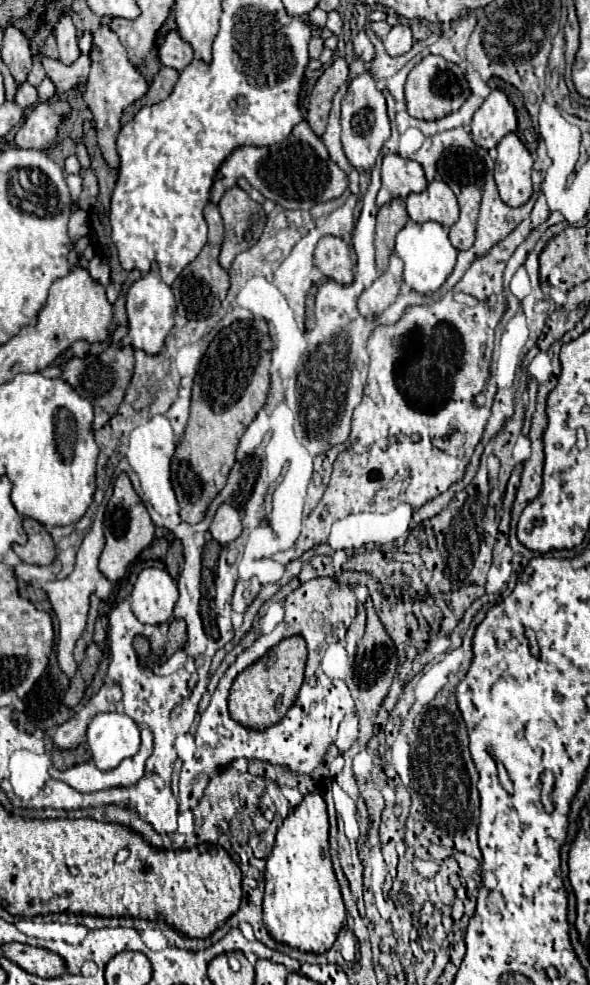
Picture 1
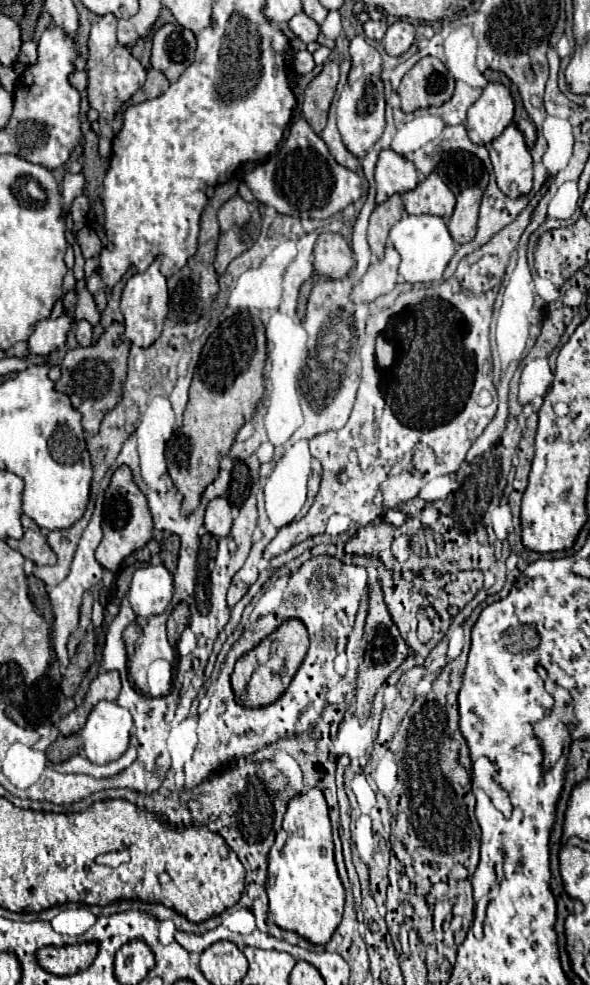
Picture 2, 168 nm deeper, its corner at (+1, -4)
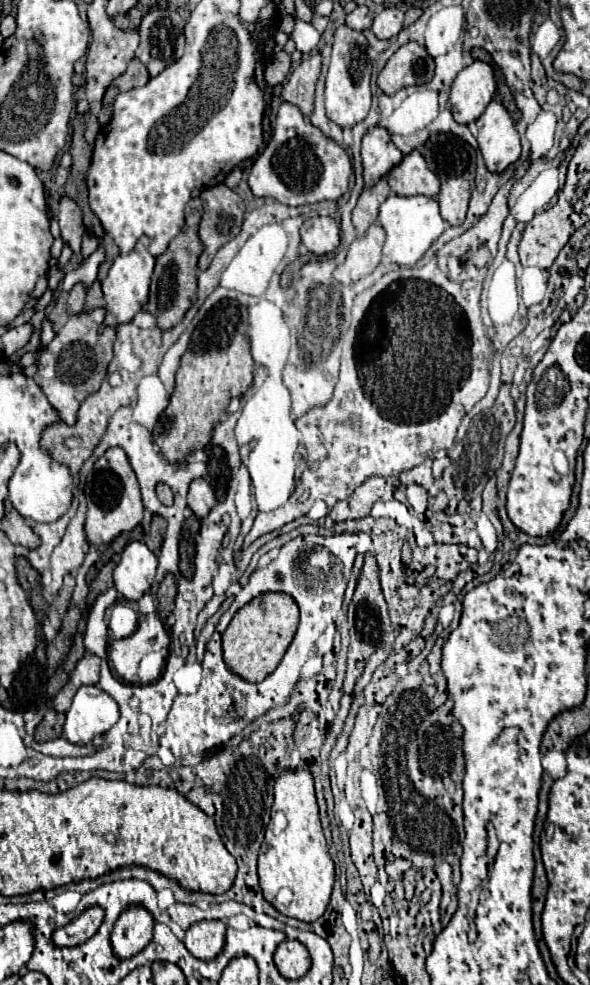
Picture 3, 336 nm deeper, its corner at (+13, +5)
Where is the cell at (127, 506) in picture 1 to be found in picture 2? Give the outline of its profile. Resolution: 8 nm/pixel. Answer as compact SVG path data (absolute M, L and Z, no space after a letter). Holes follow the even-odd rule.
M119 466L111 478L111 484L105 492L105 506L103 506L103 540L97 548L97 562L111 570L117 572L121 560L129 556L133 550L143 548L153 536L153 520L151 512L147 508L147 498L139 490L139 486L133 482L129 466Z

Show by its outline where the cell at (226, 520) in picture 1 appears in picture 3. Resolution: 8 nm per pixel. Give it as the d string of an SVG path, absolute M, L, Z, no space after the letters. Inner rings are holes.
M197 479L191 483L189 487L189 507L191 511L199 517L199 519L205 519L211 511L211 507L215 505L215 493L213 493L213 487L205 481L205 479Z

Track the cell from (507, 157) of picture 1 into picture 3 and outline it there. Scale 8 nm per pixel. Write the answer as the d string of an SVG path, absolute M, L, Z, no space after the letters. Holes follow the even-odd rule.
M499 101L489 103L481 119L475 121L475 127L481 155L491 173L503 173L519 159L519 133L515 131L511 115Z

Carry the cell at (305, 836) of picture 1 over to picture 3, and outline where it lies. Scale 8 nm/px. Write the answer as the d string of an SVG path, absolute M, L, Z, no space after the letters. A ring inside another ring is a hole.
M309 769L287 771L275 781L271 820L265 828L257 867L263 897L279 913L305 923L313 923L325 913L331 899L335 871L321 831L319 808Z

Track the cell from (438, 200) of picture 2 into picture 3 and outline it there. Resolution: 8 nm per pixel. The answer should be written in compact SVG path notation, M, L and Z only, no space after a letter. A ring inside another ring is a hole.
M419 151L405 155L403 161L389 171L387 183L391 191L401 197L413 197L413 195L437 197L439 195L439 179L427 167Z

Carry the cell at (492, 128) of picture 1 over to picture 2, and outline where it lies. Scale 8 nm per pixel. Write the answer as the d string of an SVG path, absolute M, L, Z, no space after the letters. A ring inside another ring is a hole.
M489 82L483 94L469 106L467 134L475 144L489 144L513 120L513 98L499 82Z

